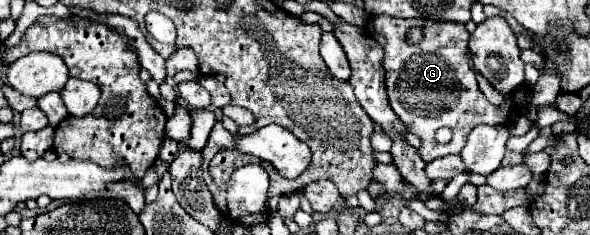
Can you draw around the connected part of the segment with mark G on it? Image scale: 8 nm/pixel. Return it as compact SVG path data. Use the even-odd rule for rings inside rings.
M370 16L366 22L366 30L384 48L382 66L386 70L386 92L390 108L402 120L406 130L414 132L422 140L418 154L426 164L436 158L444 158L448 154L460 154L474 126L510 124L520 116L518 104L514 112L512 96L504 96L506 98L504 106L496 108L480 92L476 74L470 68L466 56L470 34L464 28L464 24L424 22L420 18ZM412 28L422 28L422 40L418 44L408 42L408 32ZM442 126L448 126L454 134L450 144L438 144L434 138L436 130Z

